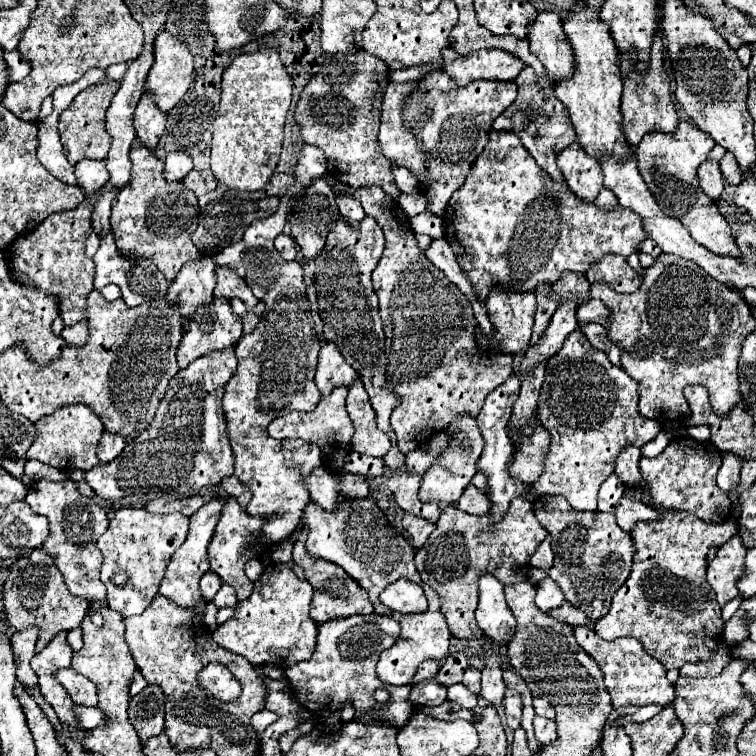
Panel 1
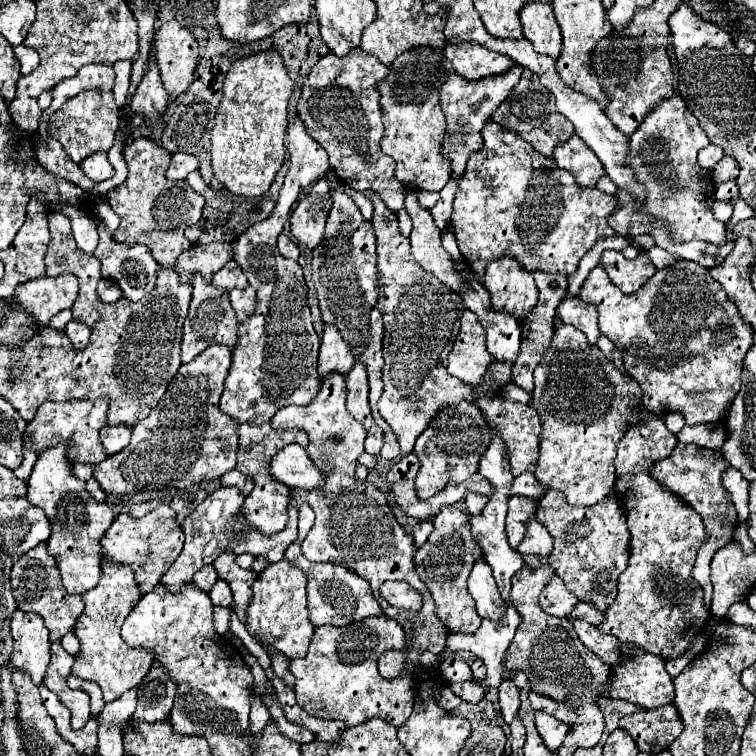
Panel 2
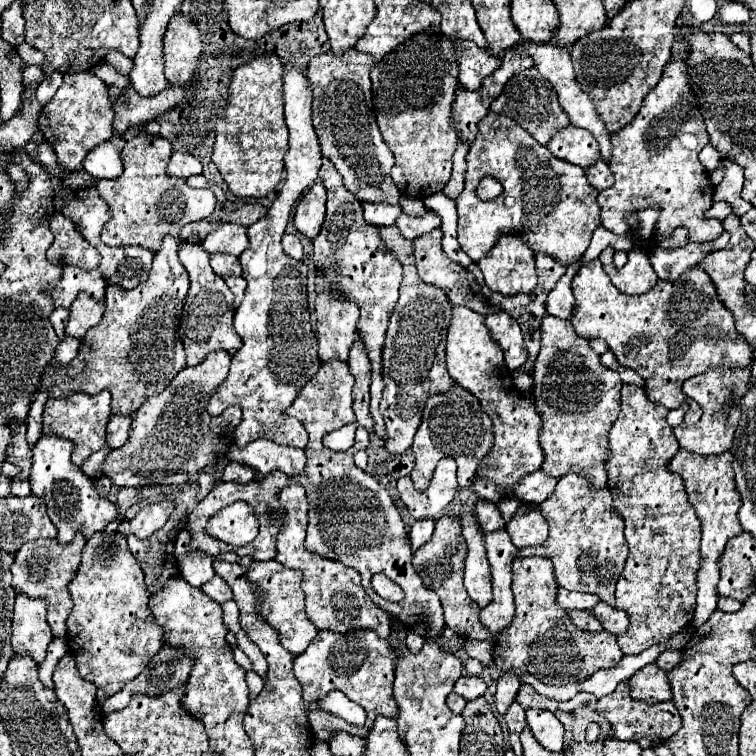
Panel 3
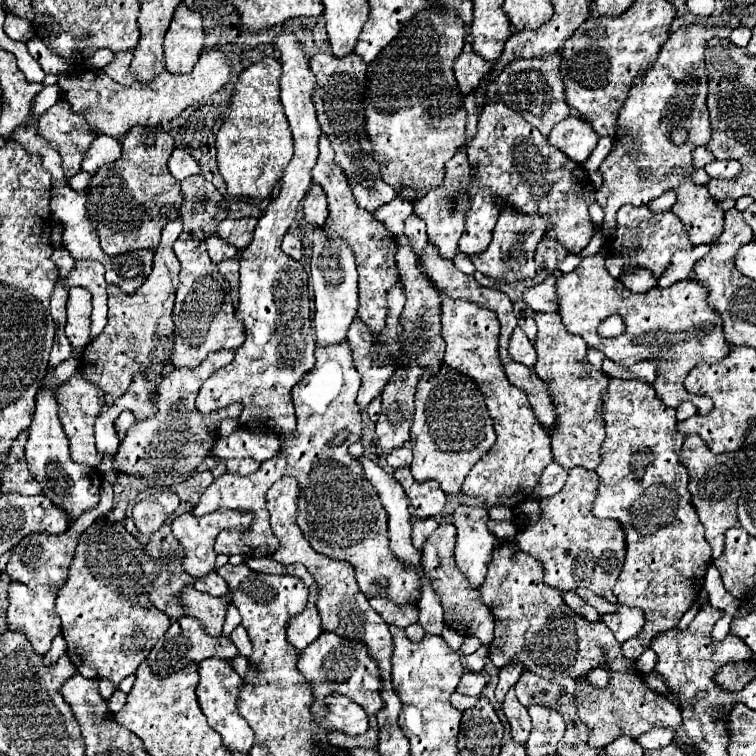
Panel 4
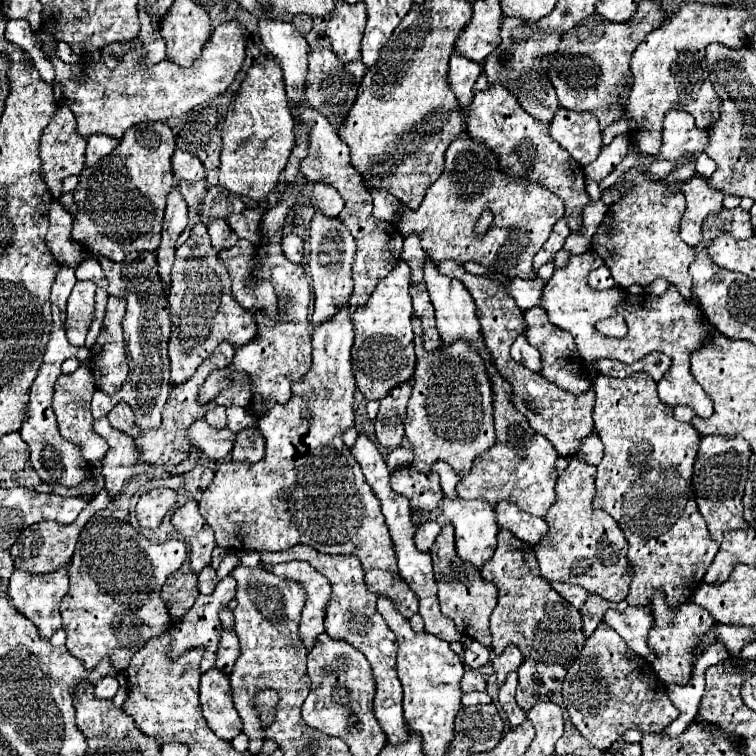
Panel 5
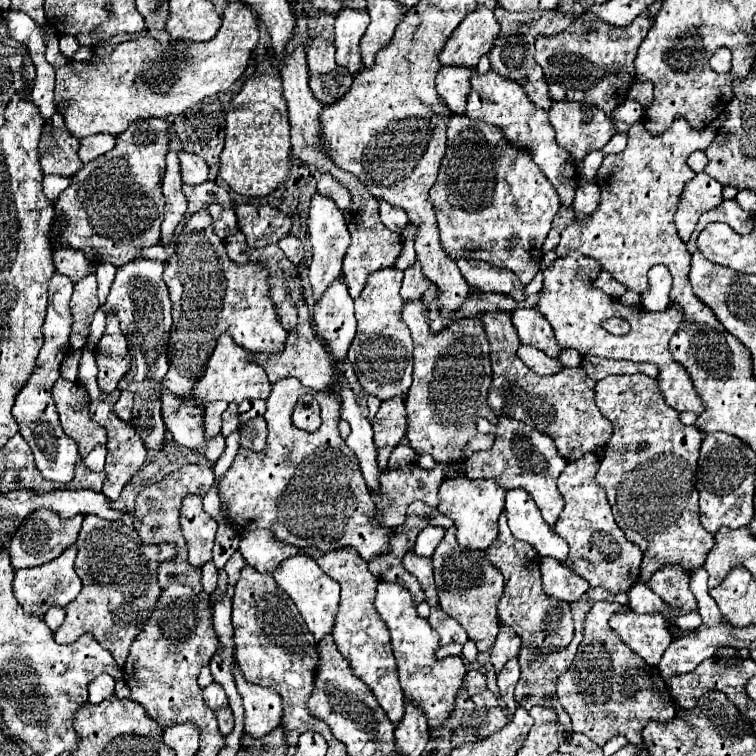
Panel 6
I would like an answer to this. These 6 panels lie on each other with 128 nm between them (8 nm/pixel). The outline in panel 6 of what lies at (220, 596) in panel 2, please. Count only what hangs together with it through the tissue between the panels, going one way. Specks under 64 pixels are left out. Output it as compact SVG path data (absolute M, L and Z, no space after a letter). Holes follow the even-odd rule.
M206 562L202 566L202 588L206 594L212 594L216 588L216 580L218 580L218 570L212 562Z

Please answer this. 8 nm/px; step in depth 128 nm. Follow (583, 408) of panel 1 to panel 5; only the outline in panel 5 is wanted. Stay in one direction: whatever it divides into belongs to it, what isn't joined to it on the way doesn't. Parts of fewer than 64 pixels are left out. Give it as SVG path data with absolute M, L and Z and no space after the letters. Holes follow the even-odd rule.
M536 306L524 312L524 320L526 320L526 338L532 346L536 346L542 354L542 370L540 374L544 378L548 378L550 382L558 384L560 388L572 392L572 394L584 394L586 390L590 390L590 380L588 380L588 368L584 364L584 360L580 360L578 352L576 352L576 344L572 340L570 332L564 332L562 328L556 328L552 322L548 322L548 316L544 312L544 308ZM592 432L592 436L588 436L588 438L582 440L582 444L580 444L576 456L578 456L578 458L584 458L586 464L598 466L600 460L602 460L602 456L604 456L604 448L602 448L600 438Z

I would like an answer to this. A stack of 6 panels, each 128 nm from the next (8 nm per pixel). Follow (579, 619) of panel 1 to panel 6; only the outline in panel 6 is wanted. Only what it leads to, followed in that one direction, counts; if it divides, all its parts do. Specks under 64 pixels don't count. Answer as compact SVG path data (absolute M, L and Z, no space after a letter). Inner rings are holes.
M632 610L626 614L616 612L610 626L650 666L658 666L664 650L672 642L670 626L662 614L636 614Z

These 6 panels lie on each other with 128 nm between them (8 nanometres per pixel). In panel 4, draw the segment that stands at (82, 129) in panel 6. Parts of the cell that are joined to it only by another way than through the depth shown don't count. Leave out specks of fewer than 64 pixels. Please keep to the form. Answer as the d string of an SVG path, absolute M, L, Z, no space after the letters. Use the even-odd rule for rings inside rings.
M204 50L200 60L196 62L194 70L190 74L170 74L162 72L154 82L140 84L134 82L132 86L116 84L112 78L108 78L102 70L90 70L82 76L72 76L70 72L58 74L62 88L62 98L70 102L74 112L80 112L88 118L88 124L98 132L106 136L120 138L124 136L132 126L158 126L160 122L172 120L180 116L182 110L186 110L194 102L202 102L210 98L214 92L218 92L230 78L230 64L226 54L220 50Z

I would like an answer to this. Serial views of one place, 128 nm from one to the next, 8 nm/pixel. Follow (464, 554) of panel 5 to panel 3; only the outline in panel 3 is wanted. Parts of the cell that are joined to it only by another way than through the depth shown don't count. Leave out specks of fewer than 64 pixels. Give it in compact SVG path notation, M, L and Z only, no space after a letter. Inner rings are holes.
M474 514L462 518L462 534L468 544L466 554L466 570L464 570L464 586L470 598L480 606L486 608L492 602L492 576L486 560L484 538L480 534L480 526Z

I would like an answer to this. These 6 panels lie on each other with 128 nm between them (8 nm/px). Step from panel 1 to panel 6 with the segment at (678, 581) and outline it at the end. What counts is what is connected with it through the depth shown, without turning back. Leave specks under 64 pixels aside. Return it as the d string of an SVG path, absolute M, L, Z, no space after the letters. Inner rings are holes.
M608 376L596 382L596 404L612 424L612 436L604 446L600 458L600 468L596 472L596 482L606 490L608 502L616 524L624 530L626 538L640 546L644 558L640 564L638 582L646 584L650 576L664 564L680 564L692 574L692 568L704 564L708 552L714 546L714 534L702 528L698 514L698 490L694 486L694 472L698 462L698 450L704 438L696 426L686 426L678 420L678 412L670 408L658 390L658 382L644 376Z

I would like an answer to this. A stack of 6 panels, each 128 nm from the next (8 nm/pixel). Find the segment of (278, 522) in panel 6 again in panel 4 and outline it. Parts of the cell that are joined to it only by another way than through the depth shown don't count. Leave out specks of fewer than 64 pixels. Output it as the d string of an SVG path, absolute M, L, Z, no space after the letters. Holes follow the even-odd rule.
M348 342L342 344L334 344L334 346L326 346L326 348L316 348L316 364L314 368L292 388L292 402L296 408L296 418L298 418L298 428L296 428L296 436L294 438L282 438L284 444L284 452L280 452L278 456L274 456L272 460L266 460L258 472L250 474L250 476L238 476L232 472L222 474L220 478L216 478L208 490L200 496L200 502L196 504L196 508L192 510L194 516L204 516L210 512L216 512L220 508L236 508L236 510L246 510L246 512L254 512L254 524L248 532L220 532L214 544L214 550L218 554L244 554L248 558L262 558L262 556L272 556L278 550L278 540L270 530L270 520L268 520L268 510L266 510L266 492L268 488L280 480L282 476L296 476L300 482L300 500L298 500L298 524L304 532L304 536L308 538L310 546L324 556L330 556L334 560L344 560L350 562L356 570L356 578L358 578L358 586L364 592L364 596L372 598L372 596L386 596L396 604L414 604L420 598L420 576L414 568L408 568L406 564L400 564L400 560L392 554L390 550L390 538L388 538L388 514L384 512L384 506L378 498L376 488L364 478L362 472L362 464L358 460L354 460L348 454L348 446L358 442L362 436L362 418L360 418L360 410L356 404L356 394L360 388L360 374L356 372L354 364L352 364L352 356L350 356L350 346ZM342 428L348 428L352 434L350 438L342 444L342 446L328 446L328 440L334 438L334 434ZM376 578L386 578L388 580L388 588L380 590L380 586L374 584Z

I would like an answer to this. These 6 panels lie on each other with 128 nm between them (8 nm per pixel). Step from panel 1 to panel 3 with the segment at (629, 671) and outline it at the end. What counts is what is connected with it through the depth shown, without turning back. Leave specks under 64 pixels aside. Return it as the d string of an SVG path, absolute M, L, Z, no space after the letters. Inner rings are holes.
M574 610L568 614L572 624L576 624L576 628L580 628L582 632L602 632L602 624L596 620L596 616L592 616L586 610ZM656 662L646 664L646 668L638 670L630 680L630 696L636 700L642 700L646 704L666 702L672 700L668 674L656 666Z

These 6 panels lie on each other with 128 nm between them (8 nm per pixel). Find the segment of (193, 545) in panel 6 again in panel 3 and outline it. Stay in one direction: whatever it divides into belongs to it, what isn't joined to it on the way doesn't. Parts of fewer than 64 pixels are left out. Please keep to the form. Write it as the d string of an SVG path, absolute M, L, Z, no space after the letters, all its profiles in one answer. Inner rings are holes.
M236 502L210 518L206 532L228 544L250 544L258 534L258 520L244 502ZM182 530L176 538L176 558L182 570L182 578L200 588L202 584L206 584L210 578L214 578L214 568L212 568L212 558L202 554L202 552L188 552L188 544L190 544L190 534L188 530Z

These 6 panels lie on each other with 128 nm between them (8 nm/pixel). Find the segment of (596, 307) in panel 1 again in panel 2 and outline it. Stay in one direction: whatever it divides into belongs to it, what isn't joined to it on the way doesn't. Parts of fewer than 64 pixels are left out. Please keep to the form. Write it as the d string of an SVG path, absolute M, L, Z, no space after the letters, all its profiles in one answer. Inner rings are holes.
M564 298L556 310L556 318L560 318L564 324L570 324L578 330L582 330L590 344L596 344L598 336L600 336L600 330L598 330L598 312L596 312L596 306L594 304L588 304L580 298Z

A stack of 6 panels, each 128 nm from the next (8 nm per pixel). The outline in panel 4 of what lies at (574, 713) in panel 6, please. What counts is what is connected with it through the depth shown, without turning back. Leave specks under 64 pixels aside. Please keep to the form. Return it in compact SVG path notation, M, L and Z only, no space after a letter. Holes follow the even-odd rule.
M610 670L612 678L608 688L594 688L584 678L576 680L576 706L580 720L590 728L590 748L606 748L610 742L614 742L618 736L636 738L652 728L672 728L676 730L682 722L680 708L666 700L666 696L660 696L646 688L642 676L638 672L614 672Z

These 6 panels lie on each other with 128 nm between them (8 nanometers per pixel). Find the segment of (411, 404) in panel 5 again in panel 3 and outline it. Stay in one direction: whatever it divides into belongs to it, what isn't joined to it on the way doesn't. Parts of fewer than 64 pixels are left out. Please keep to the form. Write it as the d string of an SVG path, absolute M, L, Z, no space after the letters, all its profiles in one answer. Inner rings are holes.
M458 384L452 386L446 394L432 396L426 402L422 424L416 432L414 444L410 448L410 452L416 458L416 464L414 464L414 470L410 476L414 482L414 488L420 492L424 492L428 488L436 464L444 456L454 458L458 462L458 482L462 488L470 488L470 484L476 476L476 468L480 466L482 458L490 452L492 442L494 442L492 420L486 416L480 402L476 400L476 396L472 396L468 390L464 390Z

